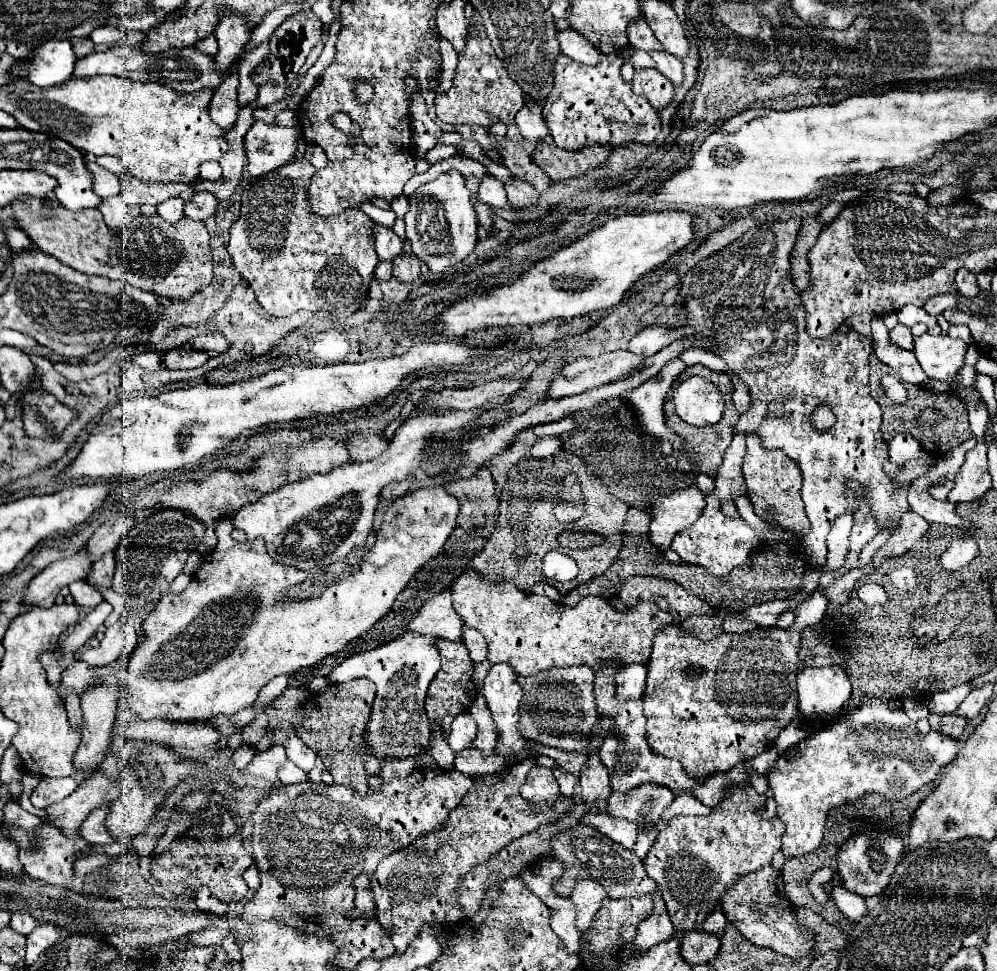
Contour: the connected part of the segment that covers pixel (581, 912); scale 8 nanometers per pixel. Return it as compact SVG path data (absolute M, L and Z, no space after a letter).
M581 879L581 881L577 881L569 899L573 901L573 905L577 909L575 927L585 935L589 929L593 929L595 915L601 909L601 903L607 899L605 889L593 879Z

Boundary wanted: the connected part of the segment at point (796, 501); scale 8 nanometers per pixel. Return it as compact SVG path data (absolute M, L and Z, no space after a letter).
M749 433L743 475L749 485L749 495L757 495L757 497L749 497L749 499L759 517L777 519L785 529L793 531L797 538L801 538L811 530L811 524L801 498L801 471L781 449L765 449L763 443L759 441L759 435Z

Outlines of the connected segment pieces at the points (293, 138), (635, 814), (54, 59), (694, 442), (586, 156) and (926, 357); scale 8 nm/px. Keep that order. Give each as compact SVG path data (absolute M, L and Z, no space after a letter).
M255 121L243 141L251 177L261 177L289 163L289 159L293 159L297 151L299 137L299 131L293 127L279 127L265 121Z
M643 783L627 793L613 793L609 799L609 815L625 817L641 827L661 825L663 809L673 801L673 791L659 783Z
M49 41L27 65L21 63L21 67L17 67L17 75L39 87L51 87L73 75L75 61L77 57L69 41Z
M665 399L665 413L667 413L667 423L669 427L687 441L686 448L682 455L687 455L688 451L699 455L699 471L715 477L717 469L723 461L723 453L732 442L733 431L740 414L735 409L733 403L724 403L723 416L718 423L713 423L706 427L693 427L680 419L675 411L675 406L671 399Z
M551 139L535 143L533 161L553 179L567 179L569 175L583 175L583 171L601 165L607 159L607 147L595 147L593 151L561 151Z
M925 333L915 337L915 355L923 371L937 381L947 381L957 369L963 367L967 343L949 335Z

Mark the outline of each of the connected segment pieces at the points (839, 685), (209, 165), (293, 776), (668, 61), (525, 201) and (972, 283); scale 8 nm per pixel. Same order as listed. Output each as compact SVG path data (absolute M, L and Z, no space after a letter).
M835 665L807 667L809 671L797 673L799 713L827 713L835 715L851 697L847 671Z
M205 161L205 163L201 163L199 171L201 171L201 173L199 173L201 179L209 179L209 181L221 179L221 167L219 167L217 161Z
M285 763L285 765L279 769L279 781L283 781L284 784L295 784L307 780L308 773L297 769L293 763Z
M649 51L649 55L653 57L653 61L657 63L657 69L673 83L679 85L683 79L683 65L677 57L667 55L667 51Z
M511 177L507 183L505 183L505 191L507 191L507 199L513 207L521 209L521 207L529 207L529 205L535 205L537 199L539 199L539 193L537 189L533 189L533 185L525 179L517 179L517 177Z
M959 269L959 271L957 271L957 277L955 277L955 281L957 281L957 287L959 287L959 291L961 291L965 297L969 297L969 299L977 297L977 291L979 291L979 287L977 287L975 275L973 275L971 271L967 271L967 269Z

